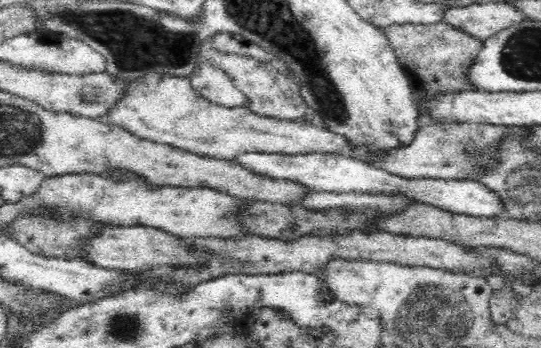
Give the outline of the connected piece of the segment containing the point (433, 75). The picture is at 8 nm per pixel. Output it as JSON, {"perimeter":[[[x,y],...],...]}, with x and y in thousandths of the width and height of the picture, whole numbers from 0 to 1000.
{"perimeter":[[[823,60],[797,69],[708,75],[704,86],[715,101],[719,132],[730,147],[738,181],[750,207],[763,270],[767,270],[773,287],[795,296],[799,282],[810,279],[819,267],[889,259],[876,236],[871,236],[871,190],[878,190],[882,155],[893,138],[895,118],[865,101],[856,89],[834,80],[834,72],[828,72]]]}

